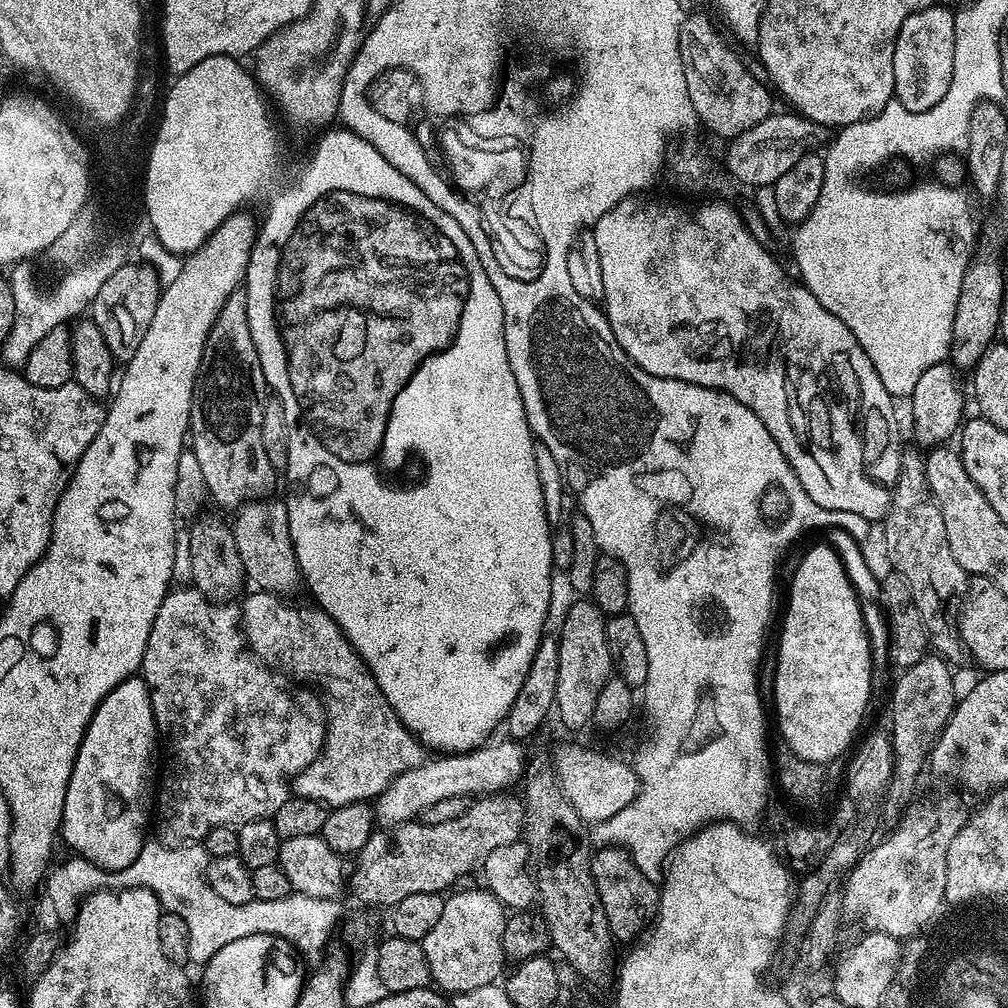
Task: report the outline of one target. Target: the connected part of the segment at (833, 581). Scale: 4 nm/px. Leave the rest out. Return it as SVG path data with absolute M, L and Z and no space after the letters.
M824 544L810 549L792 576L788 609L784 612L780 645L776 648L776 681L772 684L772 692L776 695L776 720L784 735L781 736L783 743L792 748L794 754L819 764L839 761L839 756L853 747L868 700L873 699L872 651L864 625L862 600L846 574L840 555L835 548Z

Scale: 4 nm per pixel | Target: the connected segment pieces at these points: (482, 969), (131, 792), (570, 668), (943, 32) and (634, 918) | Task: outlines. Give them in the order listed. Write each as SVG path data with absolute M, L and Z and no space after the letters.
M468 888L465 892L453 891L453 896L449 895L445 899L438 922L422 941L432 975L431 983L441 993L455 994L478 990L478 986L497 983L505 971L502 930L506 909L493 892L480 888Z
M139 675L130 676L115 688L110 690L110 694L106 694L106 698L96 708L96 712L92 715L92 720L88 724L86 734L80 743L80 749L76 755L74 762L74 770L70 774L70 786L66 786L66 806L62 814L62 822L60 823L60 836L66 843L72 847L71 851L77 856L86 858L90 862L94 862L99 868L105 868L113 872L114 870L122 870L126 866L130 866L130 862L134 862L134 858L138 858L138 854L142 850L142 846L146 842L144 831L150 828L150 813L154 808L154 772L152 776L152 755L158 752L158 733L156 730L156 719L154 718L154 710L150 702L150 694L146 682Z
M577 598L558 627L560 649L554 712L560 715L561 722L568 728L589 727L594 702L605 681L613 675L610 650L606 650L605 619L605 613L591 599Z
M939 6L918 10L902 22L894 50L894 96L902 102L902 106L906 106L906 110L930 110L942 102L954 70L954 50L958 39L955 22L953 9Z
M600 846L592 853L592 878L596 883L600 909L606 918L606 926L612 932L613 941L635 941L649 927L660 904L660 890L653 877L642 874L626 849Z

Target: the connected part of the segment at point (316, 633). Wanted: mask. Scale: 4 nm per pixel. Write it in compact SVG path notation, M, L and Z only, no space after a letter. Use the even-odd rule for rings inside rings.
M252 590L239 610L246 643L257 656L268 662L276 660L275 667L285 677L313 680L324 691L324 748L313 764L294 777L295 795L317 800L329 809L355 800L375 801L394 778L424 763L426 749L394 714L386 694L340 627L319 606L303 612L284 600L274 592Z

